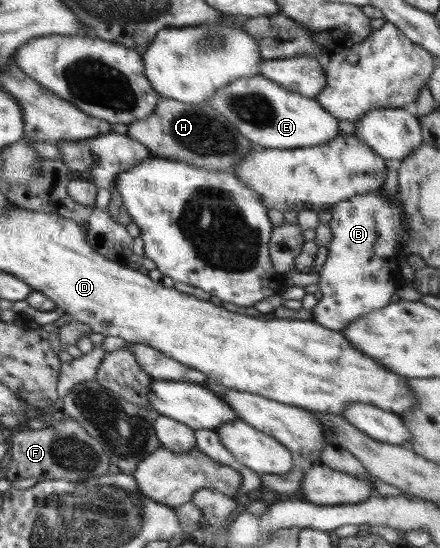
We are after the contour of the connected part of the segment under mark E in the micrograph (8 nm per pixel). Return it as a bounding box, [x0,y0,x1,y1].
[206,75,341,149]

